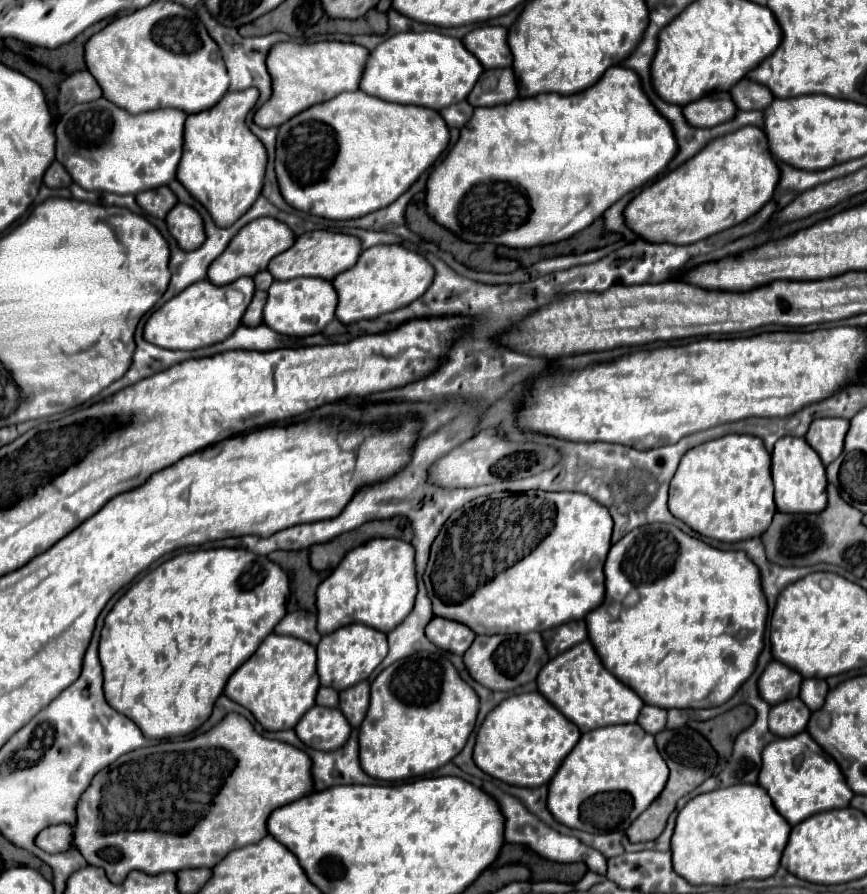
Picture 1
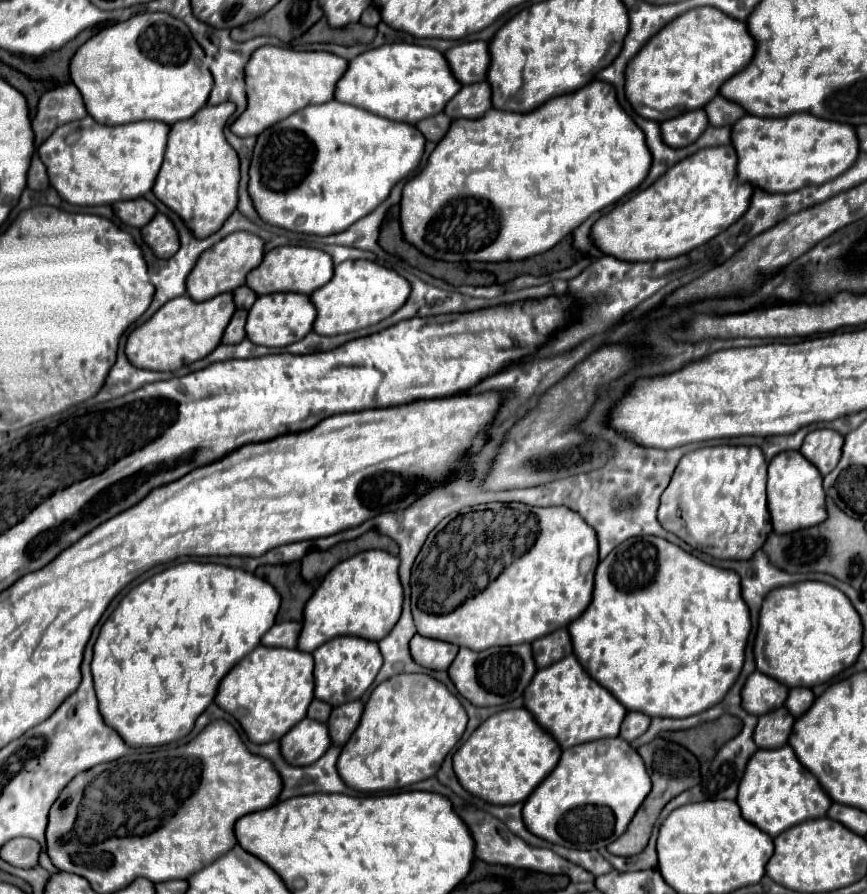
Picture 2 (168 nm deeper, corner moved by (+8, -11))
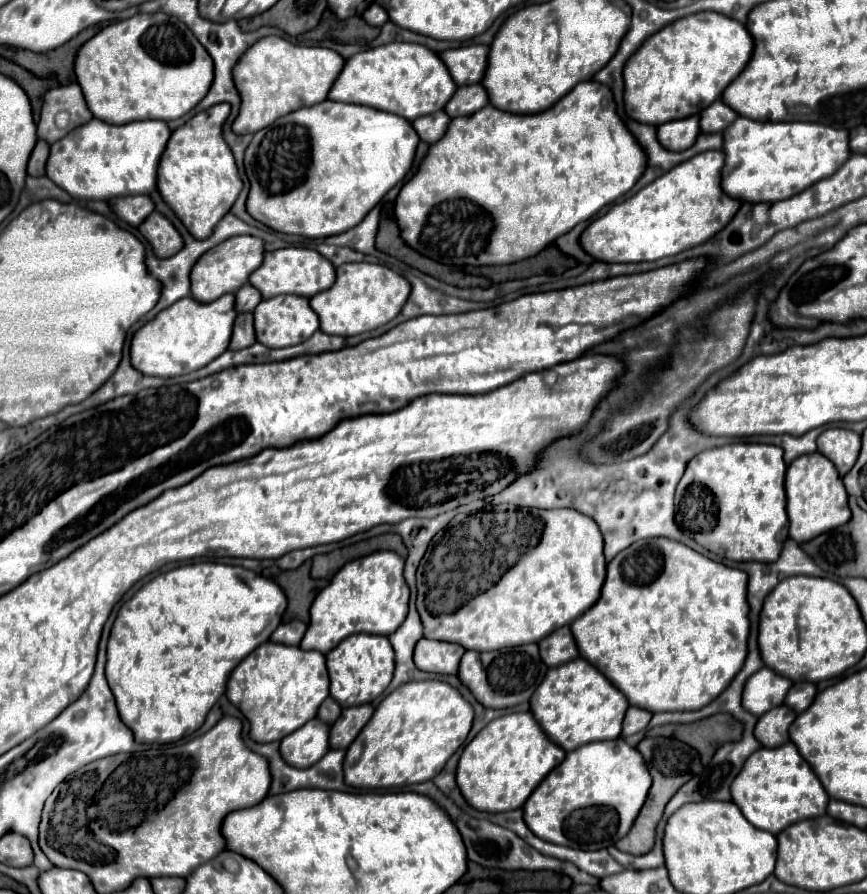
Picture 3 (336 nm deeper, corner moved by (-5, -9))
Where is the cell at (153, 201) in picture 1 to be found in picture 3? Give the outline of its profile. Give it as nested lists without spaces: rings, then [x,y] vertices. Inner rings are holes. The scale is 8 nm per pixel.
[[[127,195],[127,197],[115,197],[109,201],[111,209],[117,213],[119,219],[125,223],[139,227],[143,219],[155,209],[149,195]]]

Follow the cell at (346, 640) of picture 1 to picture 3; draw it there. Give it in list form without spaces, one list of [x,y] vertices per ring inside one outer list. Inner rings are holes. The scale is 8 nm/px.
[[[351,635],[327,653],[327,669],[331,679],[329,695],[339,701],[341,707],[355,707],[371,703],[379,697],[393,679],[393,649],[383,635]]]

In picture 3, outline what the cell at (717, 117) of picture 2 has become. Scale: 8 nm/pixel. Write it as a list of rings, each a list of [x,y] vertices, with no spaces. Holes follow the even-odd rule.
[[[715,101],[707,109],[703,109],[703,113],[699,113],[699,129],[703,129],[703,133],[719,133],[729,127],[737,117],[739,115],[723,101]]]

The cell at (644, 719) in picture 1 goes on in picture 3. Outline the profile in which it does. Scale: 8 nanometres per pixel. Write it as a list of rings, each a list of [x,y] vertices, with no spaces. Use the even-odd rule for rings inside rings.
[[[629,707],[625,713],[625,719],[623,719],[623,735],[627,737],[637,731],[643,731],[647,727],[649,719],[651,719],[649,711],[639,709],[639,707]]]

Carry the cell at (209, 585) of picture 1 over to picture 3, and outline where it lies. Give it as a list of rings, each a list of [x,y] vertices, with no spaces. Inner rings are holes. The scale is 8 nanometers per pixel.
[[[193,563],[193,565],[177,567],[177,569],[171,569],[167,573],[161,573],[157,577],[153,577],[145,587],[141,587],[119,609],[119,615],[117,615],[117,619],[115,619],[115,623],[111,627],[111,635],[109,635],[109,643],[107,643],[107,681],[109,681],[109,687],[111,687],[113,695],[115,695],[121,721],[133,731],[135,741],[137,743],[159,743],[159,745],[163,745],[163,743],[175,743],[175,741],[195,733],[203,725],[205,715],[209,713],[209,709],[225,693],[225,685],[227,685],[229,673],[251,651],[255,651],[261,643],[269,641],[271,633],[281,623],[281,617],[283,617],[285,609],[287,609],[287,597],[285,597],[285,593],[281,591],[281,587],[275,581],[265,579],[263,575],[257,575],[255,571],[249,571],[249,569],[243,569],[243,567],[235,567],[235,565],[223,565],[223,563]]]

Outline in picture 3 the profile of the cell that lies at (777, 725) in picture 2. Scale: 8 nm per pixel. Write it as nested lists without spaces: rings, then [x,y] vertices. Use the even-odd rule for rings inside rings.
[[[779,705],[763,713],[755,725],[755,737],[763,747],[779,747],[789,741],[789,725],[795,719],[795,711],[787,705]]]

